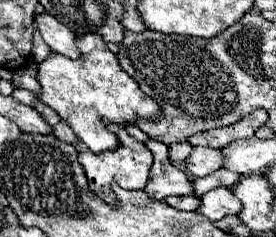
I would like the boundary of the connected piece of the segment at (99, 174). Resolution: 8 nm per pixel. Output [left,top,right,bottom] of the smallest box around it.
[79,124,153,206]

